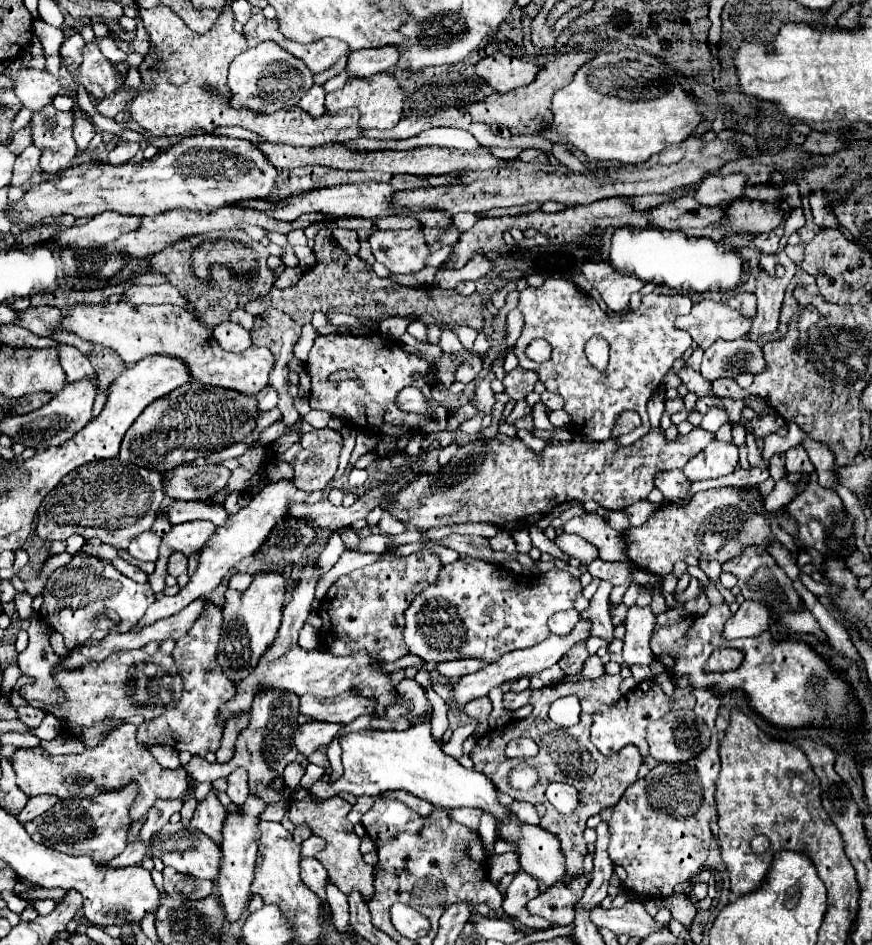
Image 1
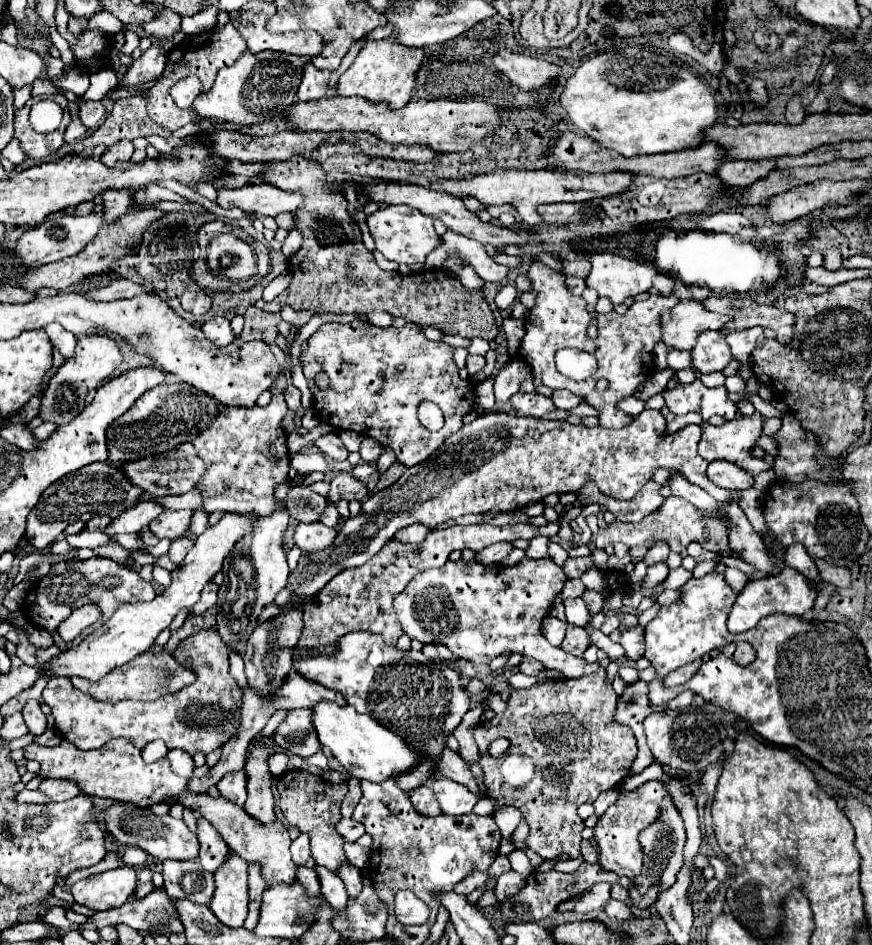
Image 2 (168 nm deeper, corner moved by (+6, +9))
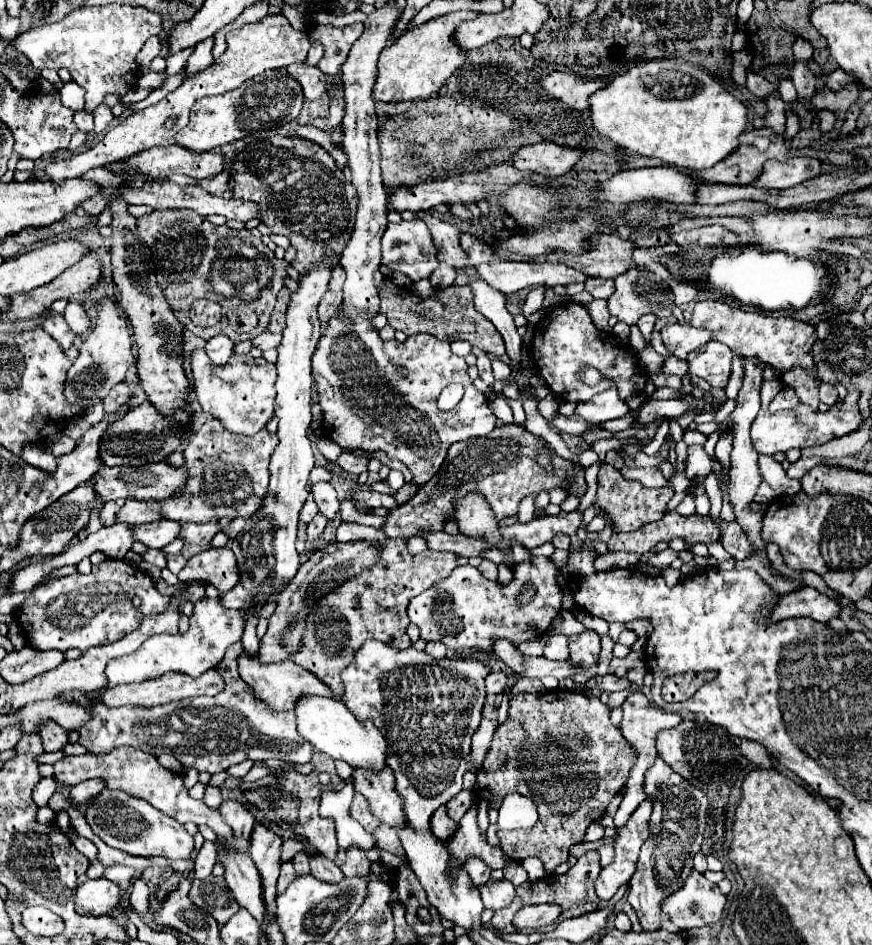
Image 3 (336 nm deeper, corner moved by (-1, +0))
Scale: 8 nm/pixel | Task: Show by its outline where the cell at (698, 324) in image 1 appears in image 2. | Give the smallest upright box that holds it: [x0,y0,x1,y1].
[663,300,729,350]

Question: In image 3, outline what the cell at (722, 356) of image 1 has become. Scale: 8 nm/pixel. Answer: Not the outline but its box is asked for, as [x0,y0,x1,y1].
[688,341,732,387]

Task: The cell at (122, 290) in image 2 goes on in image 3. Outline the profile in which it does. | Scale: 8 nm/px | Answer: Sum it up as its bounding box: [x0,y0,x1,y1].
[62,301,90,337]

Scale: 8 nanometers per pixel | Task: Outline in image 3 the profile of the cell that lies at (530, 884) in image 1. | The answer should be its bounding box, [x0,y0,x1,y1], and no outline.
[478,879,516,909]

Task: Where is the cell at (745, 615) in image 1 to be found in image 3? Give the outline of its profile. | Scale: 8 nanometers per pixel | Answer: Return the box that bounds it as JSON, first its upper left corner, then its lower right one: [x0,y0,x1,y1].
[772,587,842,623]

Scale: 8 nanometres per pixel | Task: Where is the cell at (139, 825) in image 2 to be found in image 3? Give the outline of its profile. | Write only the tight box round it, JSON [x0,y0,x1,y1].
[84,789,194,859]

